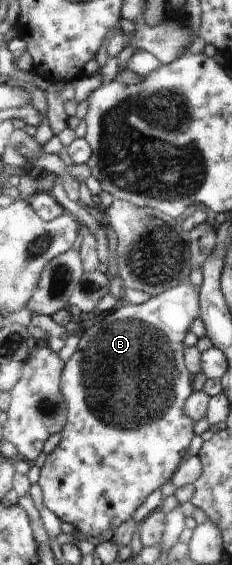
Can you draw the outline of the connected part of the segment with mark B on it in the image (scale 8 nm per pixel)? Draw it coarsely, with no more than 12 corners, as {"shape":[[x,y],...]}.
{"shape":[[198,291],[122,302],[62,375],[38,484],[88,537],[188,457]]}

